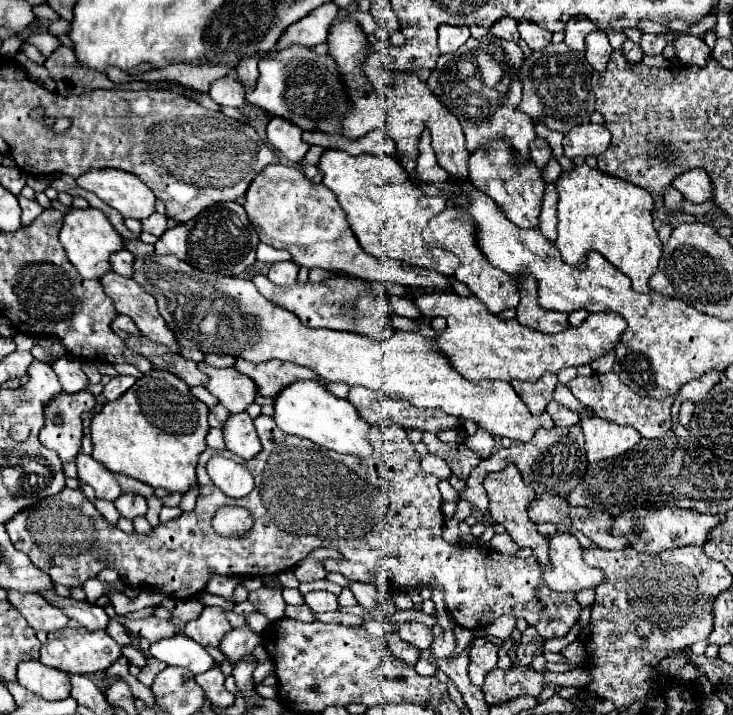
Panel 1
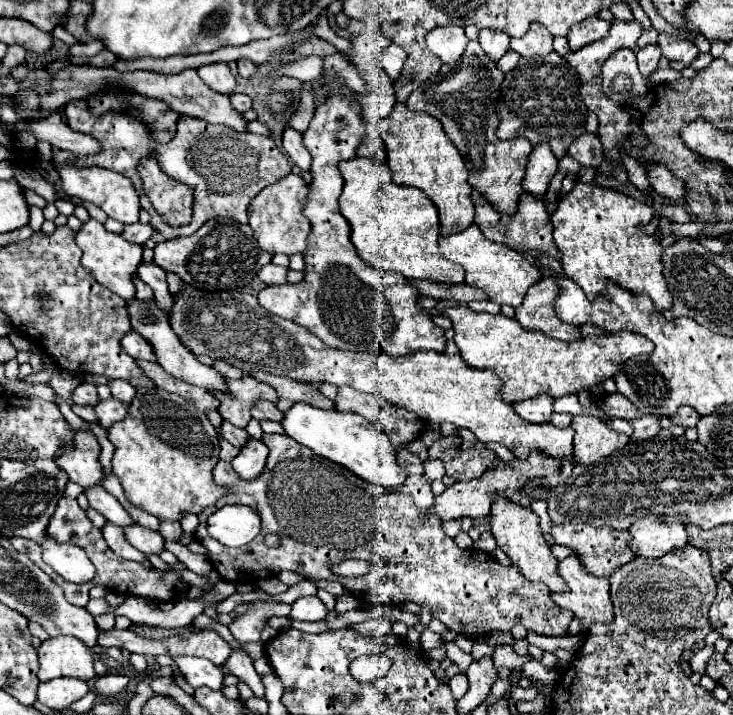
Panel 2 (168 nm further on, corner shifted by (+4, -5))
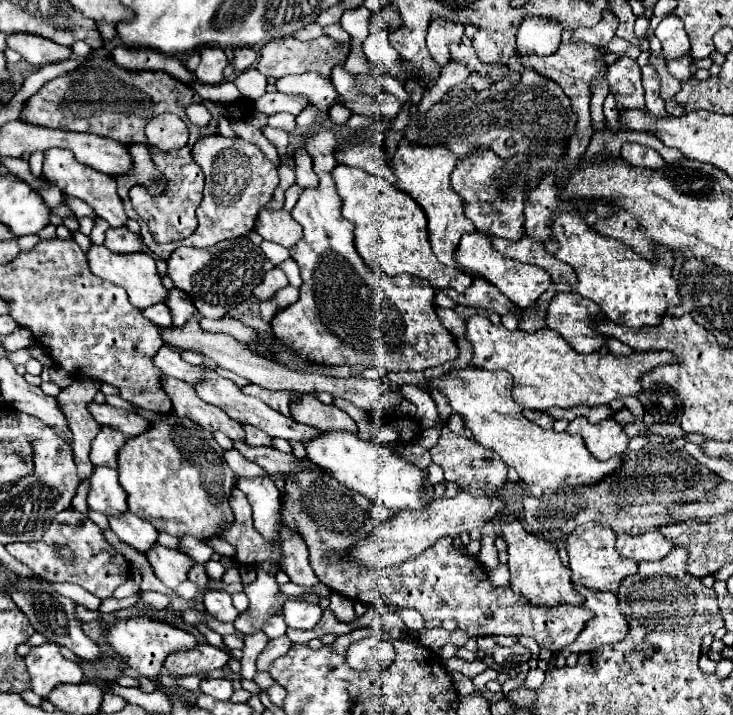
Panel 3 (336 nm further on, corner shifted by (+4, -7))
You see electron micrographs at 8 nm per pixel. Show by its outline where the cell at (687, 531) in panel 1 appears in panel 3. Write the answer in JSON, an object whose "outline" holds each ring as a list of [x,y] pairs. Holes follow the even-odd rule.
{"outline":[[[650,530],[644,534],[620,534],[616,538],[616,548],[622,556],[628,556],[636,562],[642,560],[662,560],[670,548],[674,546],[674,540],[666,538],[660,530]]]}

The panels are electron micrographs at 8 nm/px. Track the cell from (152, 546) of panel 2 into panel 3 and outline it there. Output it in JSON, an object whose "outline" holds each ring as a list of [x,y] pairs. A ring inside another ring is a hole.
{"outline":[[[156,544],[156,548],[152,548],[146,558],[154,568],[154,574],[172,590],[186,580],[188,570],[194,566],[194,562],[186,554],[166,548],[162,544]]]}

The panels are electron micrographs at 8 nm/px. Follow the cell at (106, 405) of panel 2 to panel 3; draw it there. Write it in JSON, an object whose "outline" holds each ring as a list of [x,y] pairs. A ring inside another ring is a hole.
{"outline":[[[100,426],[98,436],[92,442],[92,452],[90,452],[92,464],[116,468],[116,456],[118,456],[118,450],[122,444],[124,444],[122,432],[116,432],[116,428]]]}

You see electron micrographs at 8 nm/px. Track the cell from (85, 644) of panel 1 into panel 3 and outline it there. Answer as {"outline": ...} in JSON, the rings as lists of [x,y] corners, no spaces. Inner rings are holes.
{"outline":[[[44,642],[42,646],[32,648],[24,660],[30,674],[32,692],[40,698],[46,698],[56,684],[80,684],[84,678],[80,664],[64,658],[60,646],[54,642]]]}

